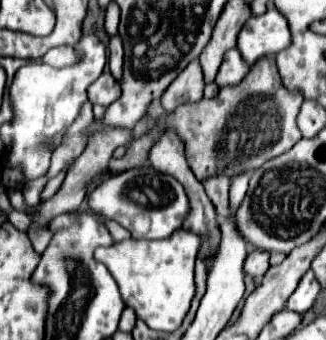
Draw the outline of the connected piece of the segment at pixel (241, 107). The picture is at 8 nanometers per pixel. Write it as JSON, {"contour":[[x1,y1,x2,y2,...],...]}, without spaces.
{"contour":[[275,56,259,58,237,86,223,86,215,98,201,98,199,102,177,106,177,110,163,118,163,122,159,122,151,134,131,142,123,158,113,158,109,162,109,170,119,174,129,168,143,166,159,136,173,130,183,140,187,162,199,182,221,174,233,178,237,174,251,172,263,162,291,150,293,144,301,140,301,132,297,128,301,104,303,96,297,90,285,90,277,72]]}

